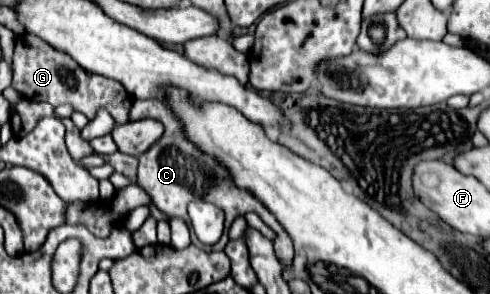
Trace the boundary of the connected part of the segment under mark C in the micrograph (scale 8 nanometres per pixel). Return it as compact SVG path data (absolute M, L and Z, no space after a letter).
M136 99L134 101L134 119L142 119L142 117L152 117L158 119L164 125L164 135L154 143L154 147L150 147L146 153L140 155L140 165L138 165L138 185L152 197L154 205L164 211L168 217L182 217L184 221L188 221L188 213L186 207L190 201L194 201L196 197L214 203L216 207L220 207L224 211L224 235L220 237L220 241L216 245L202 245L198 241L198 237L192 233L192 243L200 249L216 249L222 251L228 243L228 229L232 225L232 221L248 211L256 211L266 225L270 225L276 231L276 239L274 239L274 249L276 249L276 257L282 263L292 263L292 241L286 235L286 231L276 223L274 215L270 211L266 211L266 207L252 195L246 193L244 189L238 189L230 177L226 175L226 169L222 169L222 165L218 165L216 161L212 161L212 157L206 157L204 153L200 153L194 145L190 145L184 139L184 133L180 129L178 119L174 119L174 115L170 113L168 107L162 107L160 101L156 99Z

